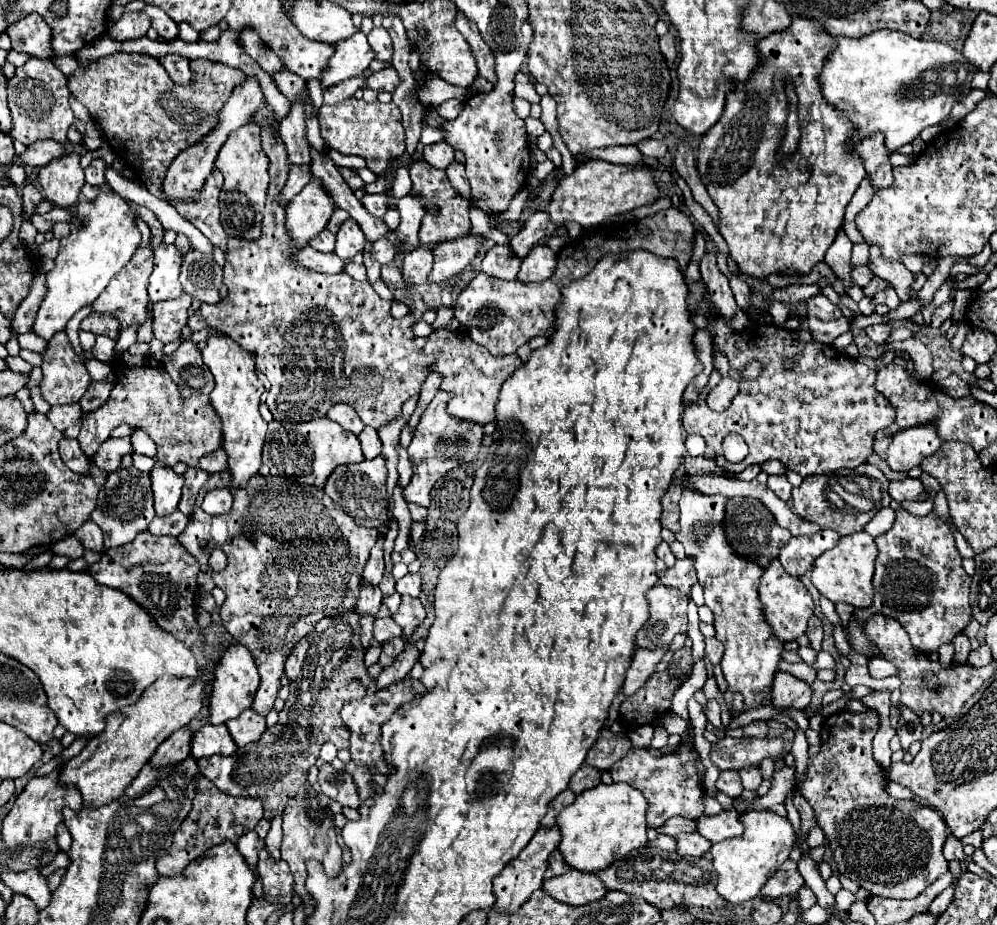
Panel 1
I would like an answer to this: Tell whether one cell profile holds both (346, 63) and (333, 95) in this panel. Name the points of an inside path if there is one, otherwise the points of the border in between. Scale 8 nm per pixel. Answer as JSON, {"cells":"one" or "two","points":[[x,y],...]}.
{"cells":"two","points":[[324,90],[327,90],[329,87],[336,86],[337,83],[345,82],[345,79],[361,76],[369,68]]}

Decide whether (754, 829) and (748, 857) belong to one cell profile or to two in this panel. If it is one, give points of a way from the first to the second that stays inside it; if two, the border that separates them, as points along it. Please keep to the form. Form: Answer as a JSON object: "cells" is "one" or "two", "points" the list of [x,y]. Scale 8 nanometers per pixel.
{"cells":"one","points":[[752,848]]}

